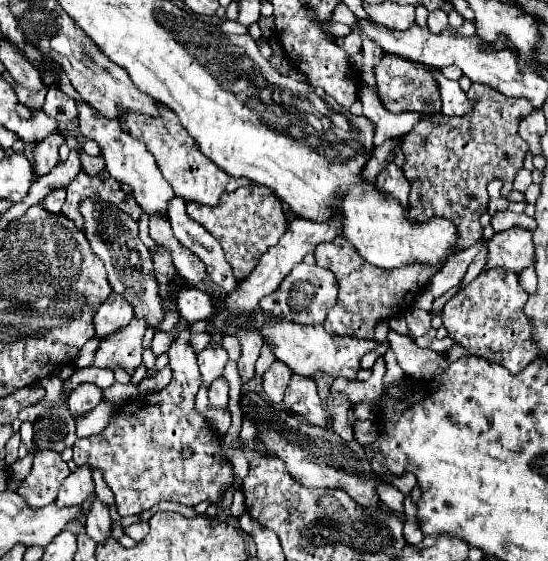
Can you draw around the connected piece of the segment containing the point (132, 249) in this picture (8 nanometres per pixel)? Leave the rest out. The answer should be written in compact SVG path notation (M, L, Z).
M91 201L83 203L81 207L83 219L85 219L85 235L91 243L91 249L95 251L95 255L103 259L113 291L125 297L125 301L133 307L135 317L143 319L147 327L159 329L165 315L163 299L159 295L159 285L155 279L151 255L139 239L137 223L129 215L123 215L119 209L107 207L109 211L103 211L105 207L107 207L105 203L91 203Z

